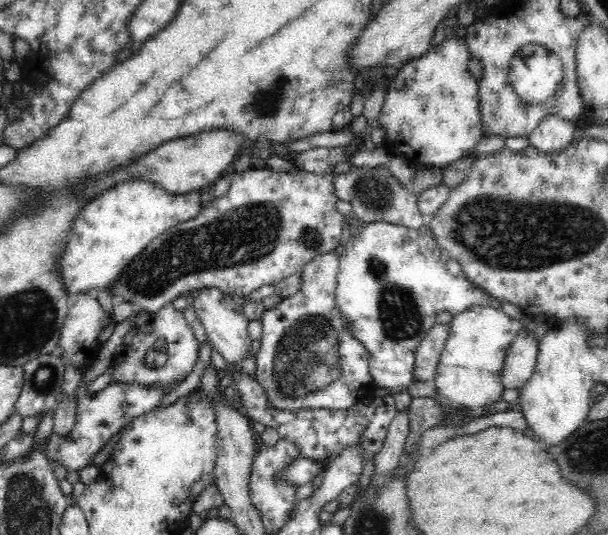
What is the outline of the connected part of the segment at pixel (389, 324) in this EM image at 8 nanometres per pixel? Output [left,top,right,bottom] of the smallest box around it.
[335,222,502,393]

